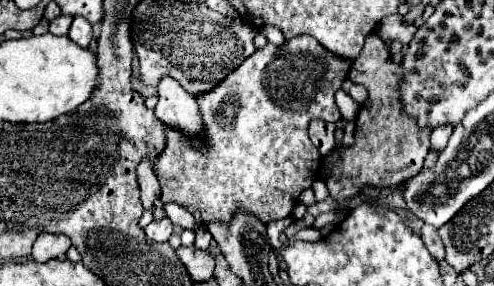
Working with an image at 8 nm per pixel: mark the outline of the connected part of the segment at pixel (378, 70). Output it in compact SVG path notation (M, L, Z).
M371 32L365 38L361 54L349 68L349 80L355 84L363 84L369 90L369 98L359 108L355 120L355 144L333 148L321 164L321 170L325 172L323 182L329 188L329 196L339 198L343 210L347 210L347 198L357 194L359 188L365 184L395 188L399 182L419 174L429 152L429 132L419 132L415 124L411 124L411 120L407 120L407 116L403 116L401 112L399 76L403 76L401 66L391 62L389 50L383 44L381 36L377 32Z

